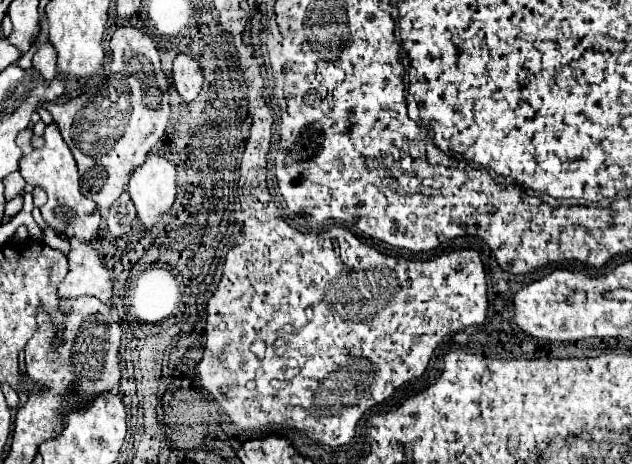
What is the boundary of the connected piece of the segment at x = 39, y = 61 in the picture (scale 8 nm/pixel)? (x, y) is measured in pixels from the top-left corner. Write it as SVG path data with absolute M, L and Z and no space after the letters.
M46 42L38 48L32 62L34 62L34 70L44 78L46 84L50 84L52 78L56 76L56 50L52 50L52 46L48 46Z

